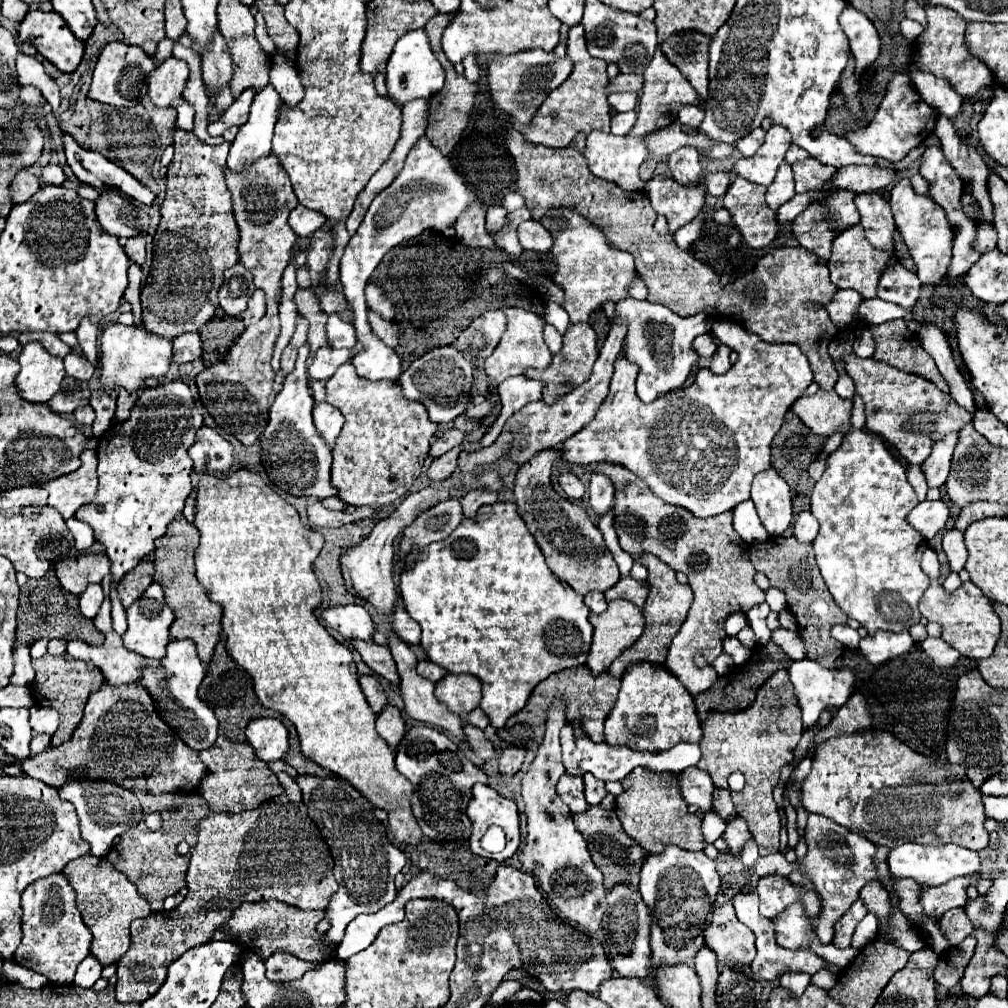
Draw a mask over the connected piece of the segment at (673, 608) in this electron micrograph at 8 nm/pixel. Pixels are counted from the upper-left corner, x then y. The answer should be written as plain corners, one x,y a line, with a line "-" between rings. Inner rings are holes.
638,555
634,561
642,563
646,569
648,569
648,587
650,587
650,595
644,603
644,617
646,617
646,627
644,627
644,633
642,637
632,645
628,647
608,669
608,673
612,677
622,677
626,673
626,667
632,667
634,663
658,663
662,665
664,659
666,659
666,653
668,653
668,647
670,647
670,641
674,639
674,635
680,631
684,619
686,619
686,613
692,605
692,589
688,585
682,585
676,581
674,577
674,571
662,563
658,557
654,555

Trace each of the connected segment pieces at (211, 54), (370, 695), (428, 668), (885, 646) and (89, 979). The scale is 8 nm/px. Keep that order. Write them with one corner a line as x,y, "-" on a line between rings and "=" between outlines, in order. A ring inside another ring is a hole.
214,33
214,45
202,55
202,77
208,87
222,87
230,83
232,67
230,67
230,53
222,35
=
360,675
360,687
362,687
372,711
380,713
386,705
386,695
384,695
382,685
378,683
378,679
372,677
372,675
=
426,659
420,661
417,665
417,672
424,678
427,678
434,683
443,679
447,674
446,669
441,668
440,666
432,663
430,660
=
878,631
872,637
860,639
860,651
874,665
890,661
890,659
894,659
894,657
910,651
912,645
914,645
914,641
912,641
912,637
910,637
908,631
900,631
900,633
=
88,955
78,965
78,971
76,971
76,977
74,977
74,985
82,987
82,989
88,989
100,979
100,973
102,973
102,965
92,955

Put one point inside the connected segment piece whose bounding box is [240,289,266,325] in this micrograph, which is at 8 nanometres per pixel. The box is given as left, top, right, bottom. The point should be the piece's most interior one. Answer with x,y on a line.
256,305

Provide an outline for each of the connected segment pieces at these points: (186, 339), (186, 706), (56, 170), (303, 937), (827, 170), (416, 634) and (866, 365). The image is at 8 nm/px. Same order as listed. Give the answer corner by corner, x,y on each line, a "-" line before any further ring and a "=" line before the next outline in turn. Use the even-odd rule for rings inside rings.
184,333
172,341
172,355
176,363
188,363
198,359
202,353
202,343
198,333
=
108,599
102,603
98,615
94,617
94,627
104,633
104,637
106,637
104,643
100,647
90,647
82,641
70,641
68,653
74,659
94,663
100,669
106,685
112,685
112,687
128,685
128,683
142,685
150,693
150,697
154,699
156,711
162,717
162,721
166,725
170,725
186,745
190,745
192,749
198,749
198,751
210,749
218,737
218,719
214,717
212,709
208,709
198,699
198,687
200,687
206,671
204,671
204,663
200,661
192,639
172,639
166,645
164,659
146,659
142,655
130,653
122,645
122,637
114,635
114,631
112,631
110,601
=
48,163
42,167
42,181
46,185
62,185
66,181
66,175
62,171
60,165
54,165
54,163
=
260,901
260,903
242,903
232,911
230,921
218,927
212,935
214,941
232,941
244,951
256,953
260,959
268,959
274,951
294,955
304,961
326,961
336,957
336,943
328,937
316,933
318,921
324,917
322,911
304,911
282,901
=
814,157
794,163
792,171
794,171
794,181
796,181
796,193
822,191
832,181
832,177
836,173
834,167
820,165
=
394,607
390,619
392,619
394,633
402,641
406,641
406,643
420,643
420,625
402,607
=
844,333
830,345
830,357
842,359
848,375
854,379
856,391
864,401
866,429
896,447
910,465
922,465
938,439
944,439
948,433
958,433
966,423
972,421
970,411
954,403
952,397
934,387
934,383
874,359
856,357
852,351
850,333

